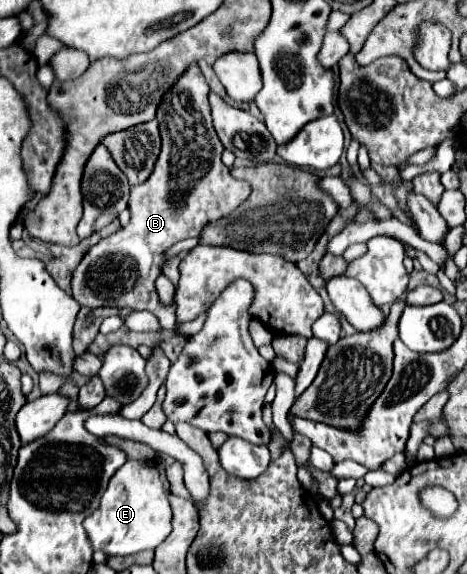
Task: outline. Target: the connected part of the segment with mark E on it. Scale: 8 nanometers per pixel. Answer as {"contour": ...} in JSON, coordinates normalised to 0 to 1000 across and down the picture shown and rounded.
{"contour":[[[272,803],[251,824],[238,831],[233,848],[216,869],[216,880],[178,908],[186,936],[199,956],[216,956],[229,967],[285,967],[306,956],[332,956],[345,949],[366,929],[366,880],[362,880],[362,845],[353,831],[353,817],[332,803]]]}

